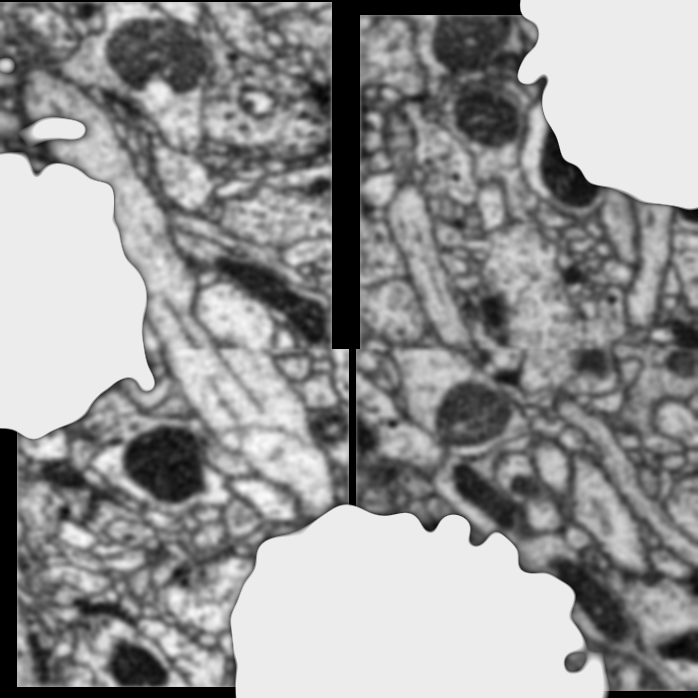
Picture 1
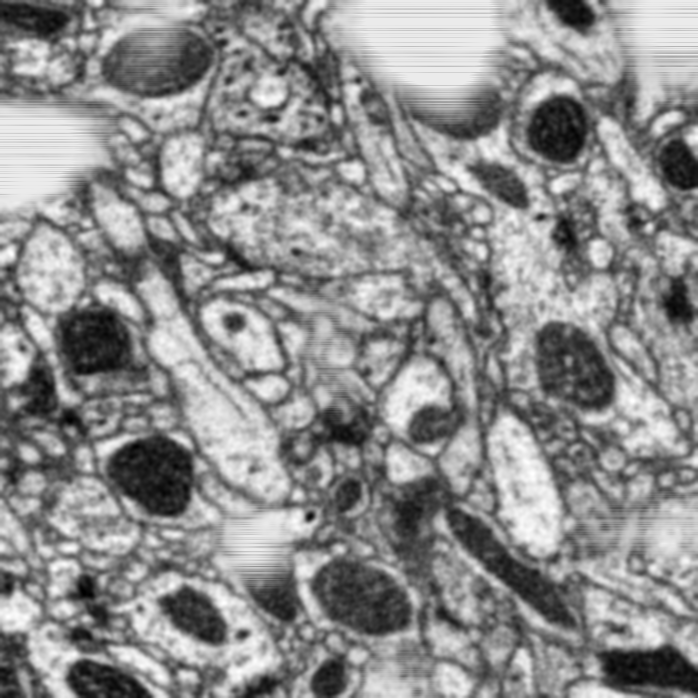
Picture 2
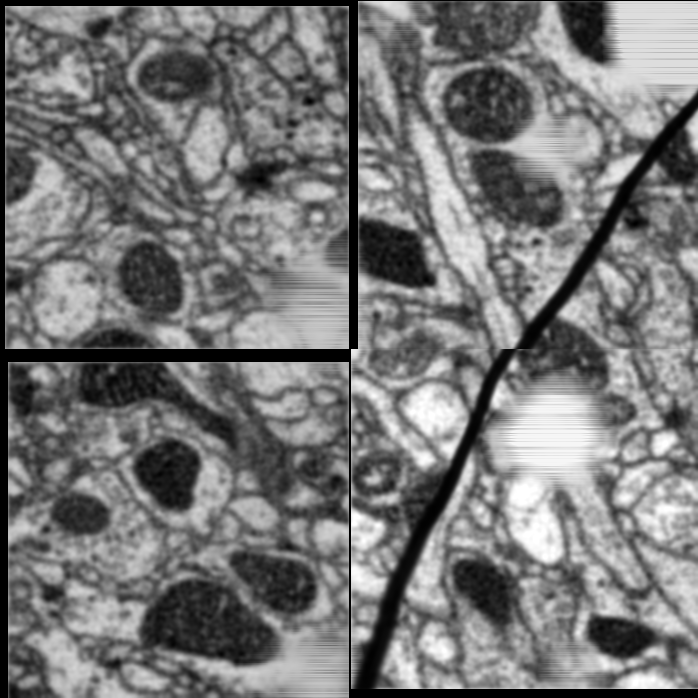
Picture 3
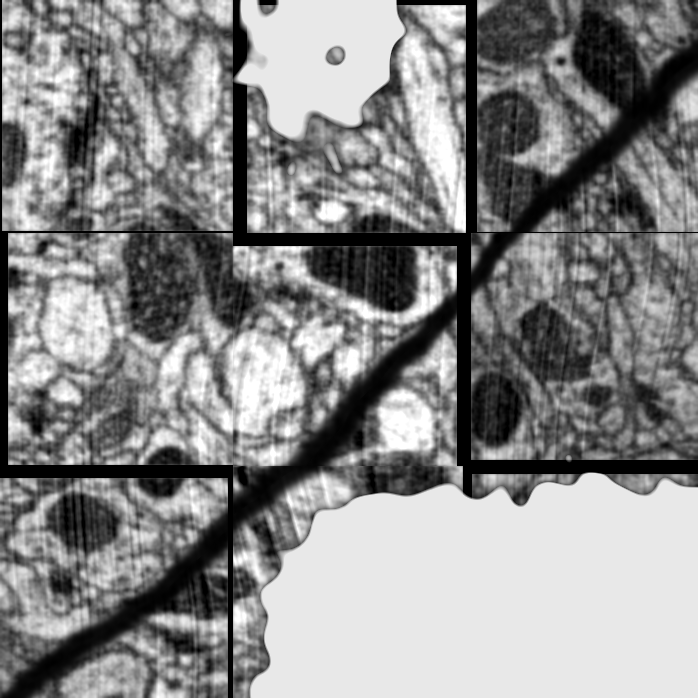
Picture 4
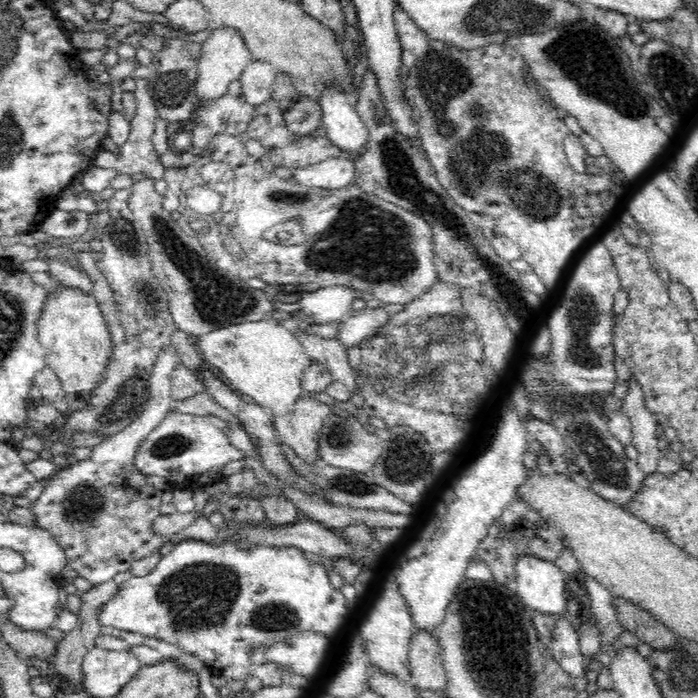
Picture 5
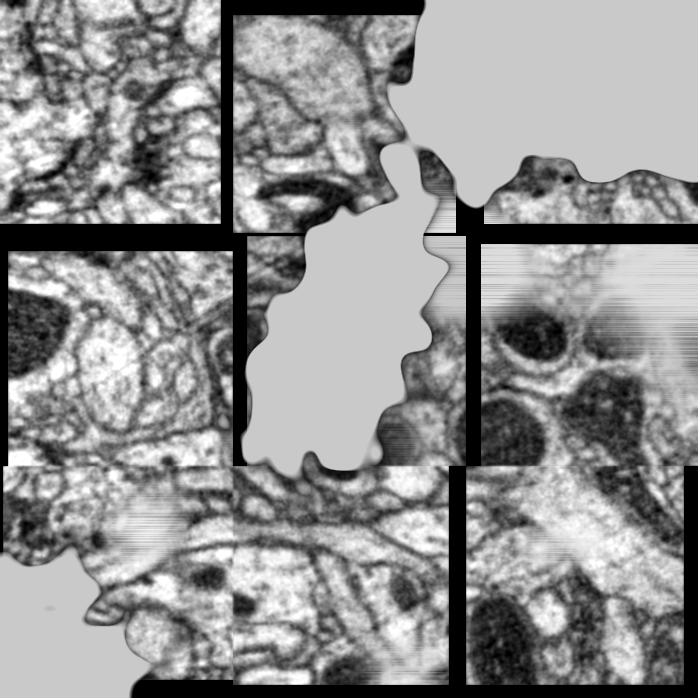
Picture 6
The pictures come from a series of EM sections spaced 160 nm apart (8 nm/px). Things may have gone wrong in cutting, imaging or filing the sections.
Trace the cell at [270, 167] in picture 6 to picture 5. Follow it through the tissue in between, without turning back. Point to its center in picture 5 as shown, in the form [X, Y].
[334, 172]

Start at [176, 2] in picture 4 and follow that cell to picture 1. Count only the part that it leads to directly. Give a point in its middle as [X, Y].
[181, 8]

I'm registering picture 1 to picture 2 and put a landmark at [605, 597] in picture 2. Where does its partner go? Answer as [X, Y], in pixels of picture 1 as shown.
[621, 564]

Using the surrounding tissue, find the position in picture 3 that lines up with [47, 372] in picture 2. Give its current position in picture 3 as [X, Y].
[66, 382]

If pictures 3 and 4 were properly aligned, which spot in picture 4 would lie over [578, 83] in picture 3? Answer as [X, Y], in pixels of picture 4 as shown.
[589, 98]

